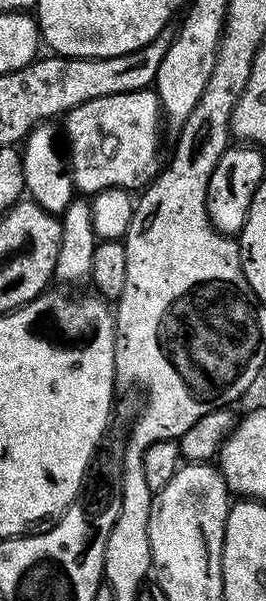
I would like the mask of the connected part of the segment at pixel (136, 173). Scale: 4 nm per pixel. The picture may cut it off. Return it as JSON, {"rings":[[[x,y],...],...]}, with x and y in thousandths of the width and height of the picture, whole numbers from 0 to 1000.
{"rings":[[[564,145],[350,163],[252,186],[237,200],[237,213],[252,218],[244,246],[259,255],[267,304],[286,321],[353,323],[414,313],[549,313],[605,280],[594,273],[598,205],[609,208],[617,200],[598,160]]]}

